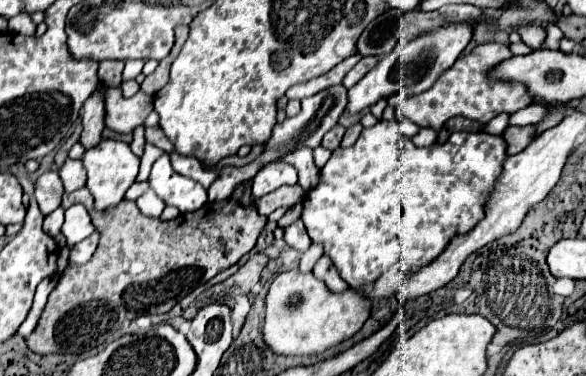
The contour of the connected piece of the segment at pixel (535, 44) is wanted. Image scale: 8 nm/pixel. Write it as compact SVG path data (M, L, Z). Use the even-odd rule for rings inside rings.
M520 25L518 27L518 33L520 33L522 41L528 43L533 50L541 49L542 43L546 39L546 35L542 33L542 29L540 27L534 27L534 25Z

